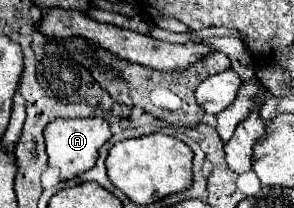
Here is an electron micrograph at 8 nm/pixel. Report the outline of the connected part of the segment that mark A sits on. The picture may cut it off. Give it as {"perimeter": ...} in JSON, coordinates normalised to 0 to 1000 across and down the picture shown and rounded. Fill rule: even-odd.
{"perimeter":[[[197,567],[150,615],[163,788],[204,817],[204,856],[231,865],[327,788],[333,712],[374,663],[374,596],[354,567]]]}

